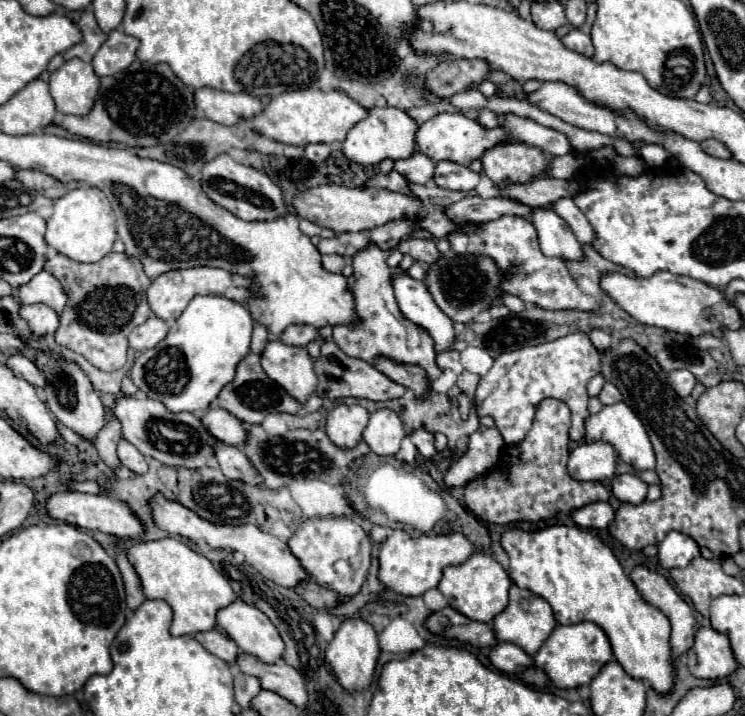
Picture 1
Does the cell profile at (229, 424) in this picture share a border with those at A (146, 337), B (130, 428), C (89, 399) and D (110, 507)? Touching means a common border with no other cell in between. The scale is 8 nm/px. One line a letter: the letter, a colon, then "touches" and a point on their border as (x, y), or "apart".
A: apart
B: touches (206, 428)
C: apart
D: apart

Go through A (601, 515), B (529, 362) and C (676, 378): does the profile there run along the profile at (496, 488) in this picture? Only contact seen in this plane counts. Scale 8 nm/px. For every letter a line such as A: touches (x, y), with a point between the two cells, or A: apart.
A: touches (588, 503)
B: touches (533, 417)
C: apart

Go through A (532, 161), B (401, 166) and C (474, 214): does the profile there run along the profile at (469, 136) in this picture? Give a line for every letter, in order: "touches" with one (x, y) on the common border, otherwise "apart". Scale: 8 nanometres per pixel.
A: touches (493, 145)
B: touches (426, 155)
C: apart

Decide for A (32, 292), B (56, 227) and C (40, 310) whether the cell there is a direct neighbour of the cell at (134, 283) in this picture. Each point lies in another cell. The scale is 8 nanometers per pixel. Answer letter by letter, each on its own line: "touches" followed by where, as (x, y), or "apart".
A: touches (62, 287)
B: touches (79, 261)
C: touches (58, 326)

